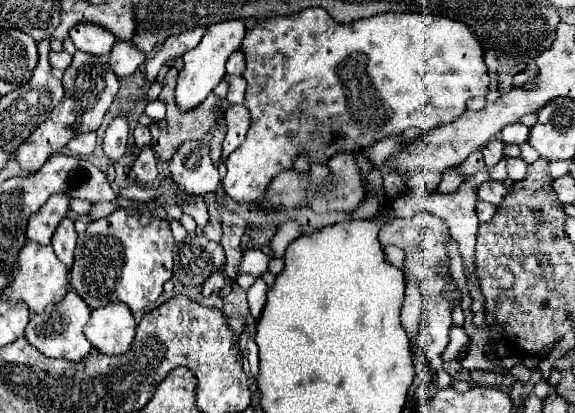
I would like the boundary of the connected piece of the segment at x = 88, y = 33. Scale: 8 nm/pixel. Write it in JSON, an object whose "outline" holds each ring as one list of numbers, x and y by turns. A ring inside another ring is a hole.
{"outline":[[96,24,74,26,70,32,70,38,80,52,88,52,94,56,108,54,112,50,112,44,116,42,116,38,108,30,96,26]]}

